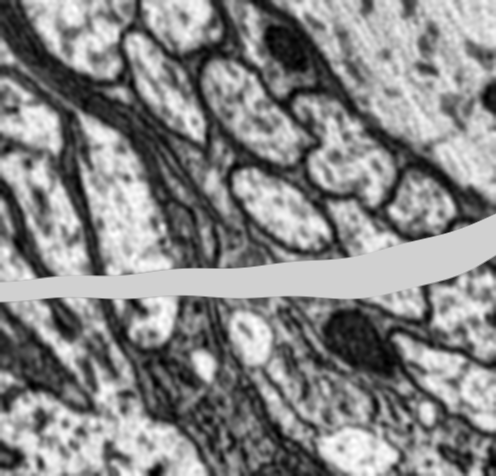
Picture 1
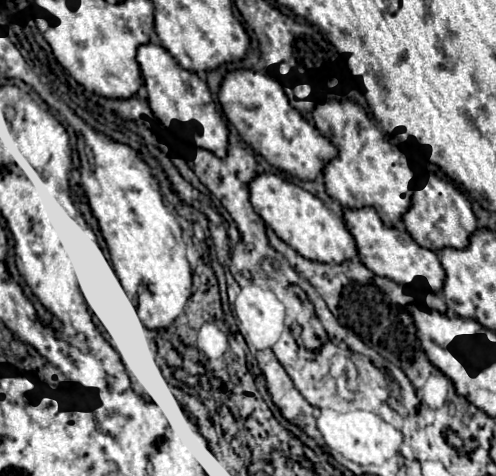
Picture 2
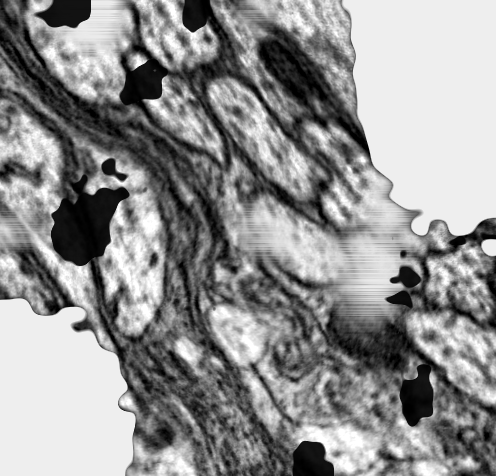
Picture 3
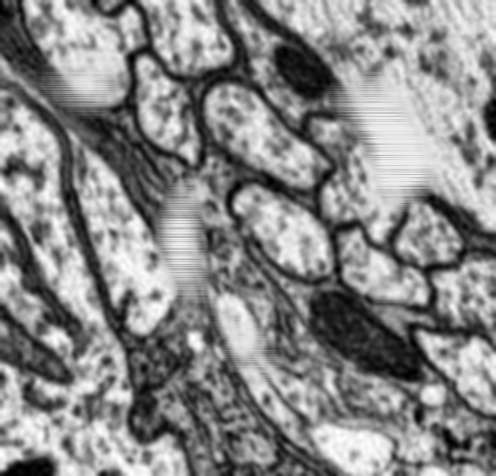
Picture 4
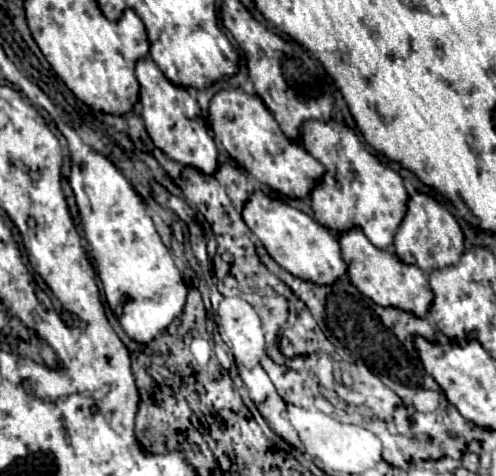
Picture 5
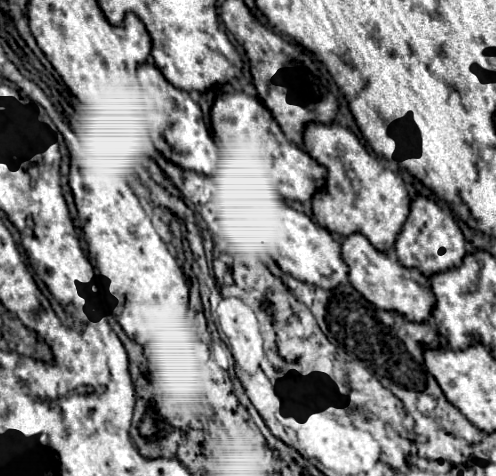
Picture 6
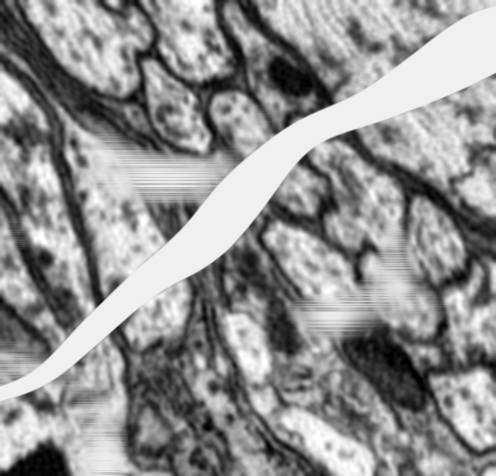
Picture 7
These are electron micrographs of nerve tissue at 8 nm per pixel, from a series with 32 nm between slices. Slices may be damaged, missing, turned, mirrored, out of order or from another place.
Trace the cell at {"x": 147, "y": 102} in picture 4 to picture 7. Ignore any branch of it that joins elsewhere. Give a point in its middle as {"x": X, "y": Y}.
{"x": 174, "y": 106}

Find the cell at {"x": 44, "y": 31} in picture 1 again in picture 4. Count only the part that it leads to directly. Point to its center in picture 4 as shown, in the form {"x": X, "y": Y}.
{"x": 91, "y": 51}

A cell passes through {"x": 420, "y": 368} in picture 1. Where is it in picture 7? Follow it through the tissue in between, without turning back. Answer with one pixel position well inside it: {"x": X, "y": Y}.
{"x": 488, "y": 416}

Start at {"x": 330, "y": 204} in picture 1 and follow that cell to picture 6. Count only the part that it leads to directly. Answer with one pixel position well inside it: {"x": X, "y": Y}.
{"x": 387, "y": 284}

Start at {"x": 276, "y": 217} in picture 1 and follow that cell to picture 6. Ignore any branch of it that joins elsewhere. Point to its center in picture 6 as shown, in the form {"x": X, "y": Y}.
{"x": 302, "y": 249}

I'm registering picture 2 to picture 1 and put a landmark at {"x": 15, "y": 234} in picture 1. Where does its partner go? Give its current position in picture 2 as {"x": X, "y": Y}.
{"x": 6, "y": 258}

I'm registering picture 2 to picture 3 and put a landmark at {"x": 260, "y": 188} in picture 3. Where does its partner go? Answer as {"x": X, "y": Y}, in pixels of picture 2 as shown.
{"x": 263, "y": 175}

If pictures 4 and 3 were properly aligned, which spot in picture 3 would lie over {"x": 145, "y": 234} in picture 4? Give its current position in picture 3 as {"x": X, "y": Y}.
{"x": 155, "y": 233}

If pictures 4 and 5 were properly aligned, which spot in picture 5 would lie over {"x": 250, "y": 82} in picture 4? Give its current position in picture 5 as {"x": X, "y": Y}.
{"x": 250, "y": 87}

